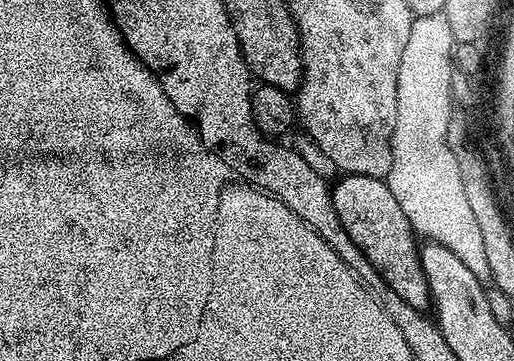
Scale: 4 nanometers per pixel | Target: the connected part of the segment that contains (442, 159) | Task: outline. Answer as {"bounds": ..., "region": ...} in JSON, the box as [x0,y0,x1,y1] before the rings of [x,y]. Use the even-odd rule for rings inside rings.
{"bounds":[385,17,481,280],"region":[[[419,17],[411,24],[409,45],[405,45],[401,69],[397,73],[397,121],[391,138],[393,165],[385,178],[389,189],[393,189],[393,197],[397,197],[397,202],[401,204],[405,217],[409,217],[416,236],[445,245],[445,249],[457,253],[457,257],[461,257],[461,261],[465,261],[465,265],[469,265],[469,269],[473,269],[473,273],[481,280],[481,273],[477,273],[477,251],[463,251],[463,227],[459,227],[461,191],[459,187],[449,187],[449,181],[451,185],[457,183],[449,173],[449,167],[455,160],[448,154],[447,147],[443,147],[443,111],[447,111],[447,99],[441,93],[447,89],[448,83],[445,51],[447,45],[455,43],[455,38],[451,31],[444,30],[444,44],[433,44],[433,23],[432,18]],[[421,75],[428,76],[427,85],[433,87],[433,99],[437,99],[433,101],[437,105],[425,107],[425,111],[417,111],[417,87]]]}

